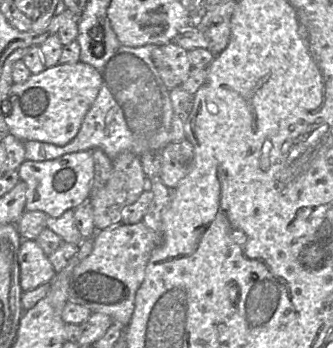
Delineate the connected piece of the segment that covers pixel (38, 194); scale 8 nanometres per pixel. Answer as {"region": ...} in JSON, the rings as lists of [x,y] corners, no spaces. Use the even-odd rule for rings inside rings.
{"region":[[[91,151],[72,152],[46,161],[25,160],[17,172],[27,185],[25,209],[41,211],[54,218],[85,204],[94,188],[94,160]]]}

